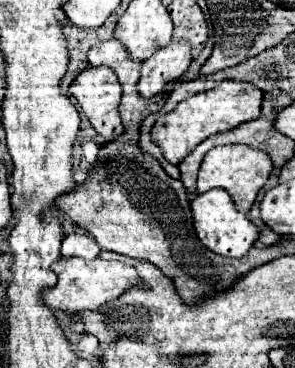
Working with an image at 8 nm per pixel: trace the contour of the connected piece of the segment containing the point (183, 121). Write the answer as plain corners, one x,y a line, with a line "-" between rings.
231,80
219,82
213,90
195,94
195,96
179,102
173,112
159,116
155,126
151,128
151,140
161,148
167,162
181,164
183,158
197,144
207,140
211,134
227,132
227,130
237,128
243,122
259,118
261,100
263,100
263,92
249,82
231,82

